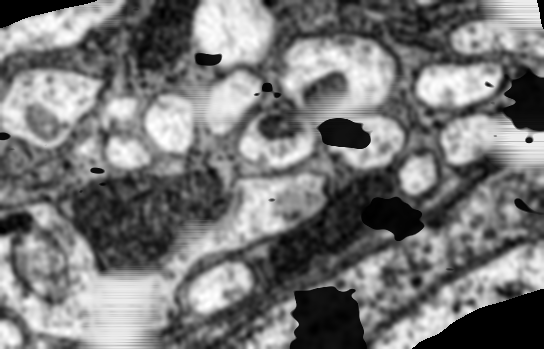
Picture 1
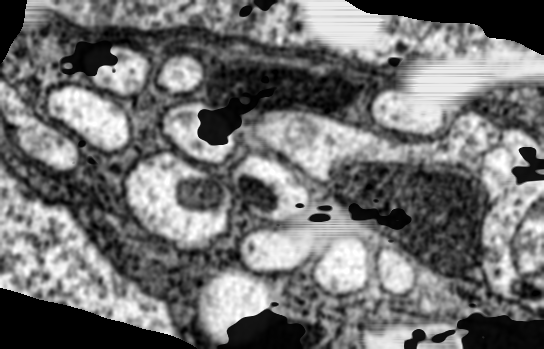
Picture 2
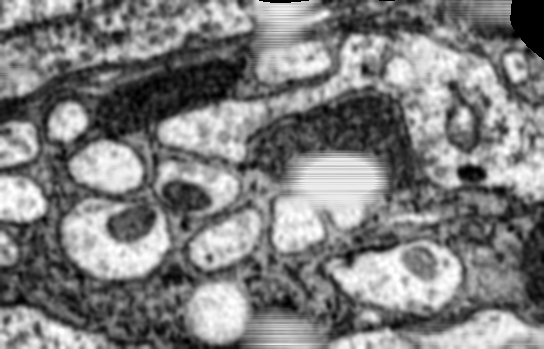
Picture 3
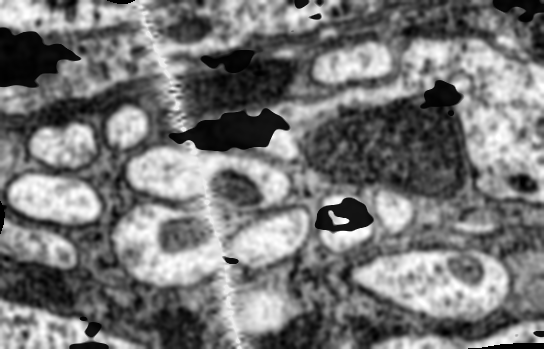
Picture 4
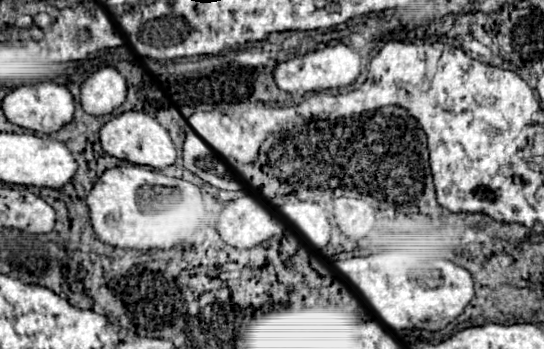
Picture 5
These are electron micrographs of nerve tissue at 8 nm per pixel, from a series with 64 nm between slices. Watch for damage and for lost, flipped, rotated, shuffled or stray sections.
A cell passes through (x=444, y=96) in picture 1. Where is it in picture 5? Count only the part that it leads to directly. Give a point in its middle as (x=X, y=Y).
(x=26, y=159)

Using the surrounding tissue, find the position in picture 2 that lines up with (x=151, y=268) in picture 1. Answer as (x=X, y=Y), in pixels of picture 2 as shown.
(x=452, y=172)

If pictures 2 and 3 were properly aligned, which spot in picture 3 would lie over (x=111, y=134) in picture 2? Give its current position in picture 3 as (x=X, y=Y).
(x=34, y=205)

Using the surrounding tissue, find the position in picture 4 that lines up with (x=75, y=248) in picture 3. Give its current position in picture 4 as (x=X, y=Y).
(x=132, y=254)

